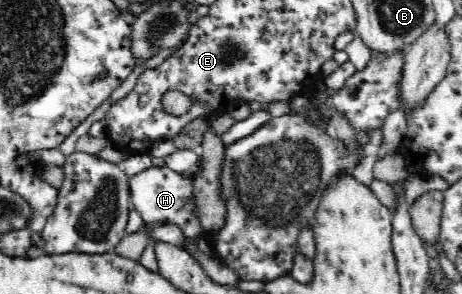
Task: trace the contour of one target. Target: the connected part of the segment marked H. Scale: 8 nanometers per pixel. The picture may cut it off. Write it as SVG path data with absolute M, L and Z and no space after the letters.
M150 167L130 178L133 191L133 204L145 223L173 225L188 238L196 238L205 233L199 220L200 206L197 201L197 189L193 177L186 177L178 172L162 167Z

